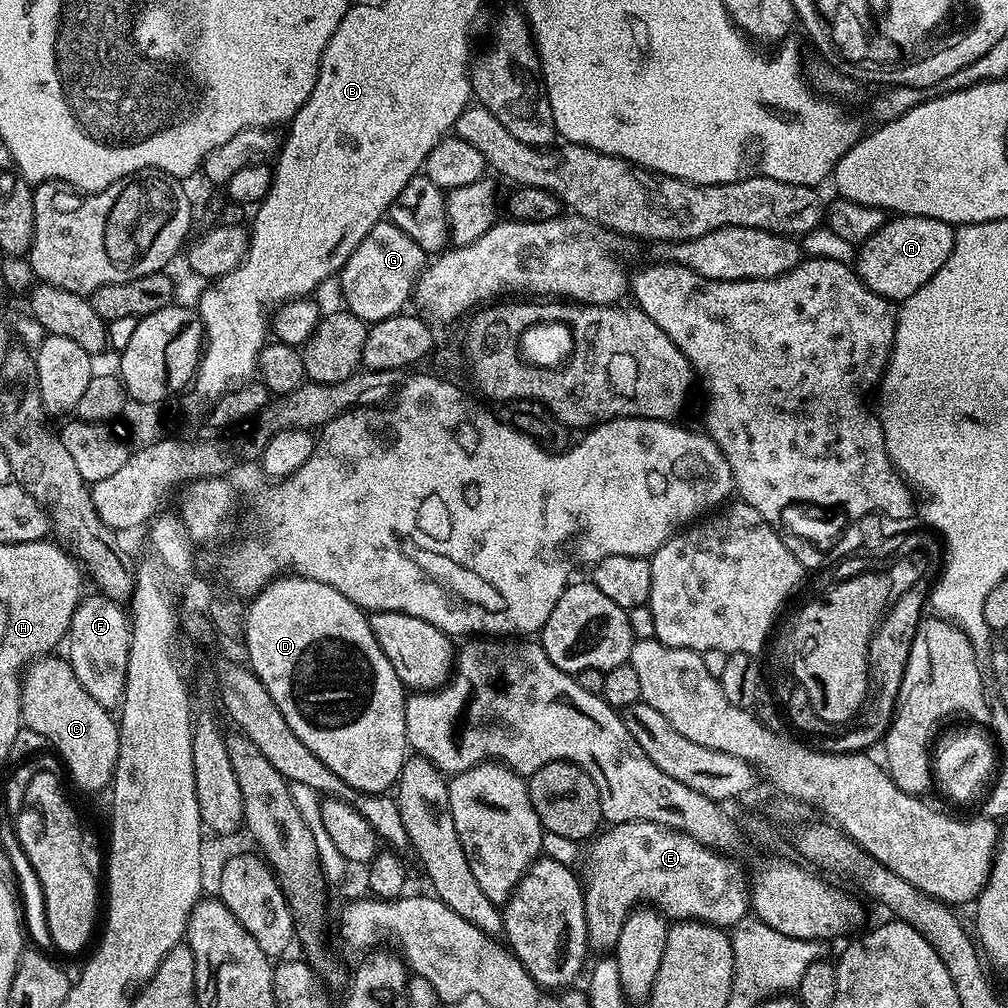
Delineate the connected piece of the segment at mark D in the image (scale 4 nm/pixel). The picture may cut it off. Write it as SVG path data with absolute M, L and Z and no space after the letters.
M295 574L285 575L283 578L273 579L263 585L251 597L252 605L247 605L244 618L244 634L242 644L248 647L248 660L251 672L261 680L269 692L270 697L277 703L278 710L282 712L283 718L290 726L290 730L297 735L318 759L321 760L331 771L352 788L365 793L387 793L399 781L400 771L404 765L406 757L409 755L408 736L406 734L406 689L398 678L394 666L390 666L390 658L382 650L374 630L370 630L370 622L365 609L359 608L350 598L346 598L338 590L326 586L322 582L306 580L302 576Z

